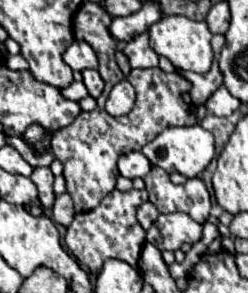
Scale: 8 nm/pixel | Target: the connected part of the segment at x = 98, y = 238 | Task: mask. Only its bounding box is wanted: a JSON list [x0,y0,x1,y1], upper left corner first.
[65,191,147,273]

